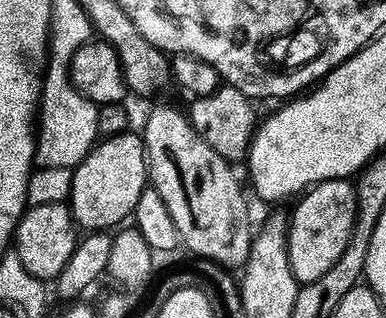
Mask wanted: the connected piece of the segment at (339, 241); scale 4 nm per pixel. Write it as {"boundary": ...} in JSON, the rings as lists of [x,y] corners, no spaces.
{"boundary":[[[351,180],[327,181],[308,190],[298,204],[290,213],[288,258],[297,281],[307,287],[331,271],[351,243],[358,214],[357,188]]]}

